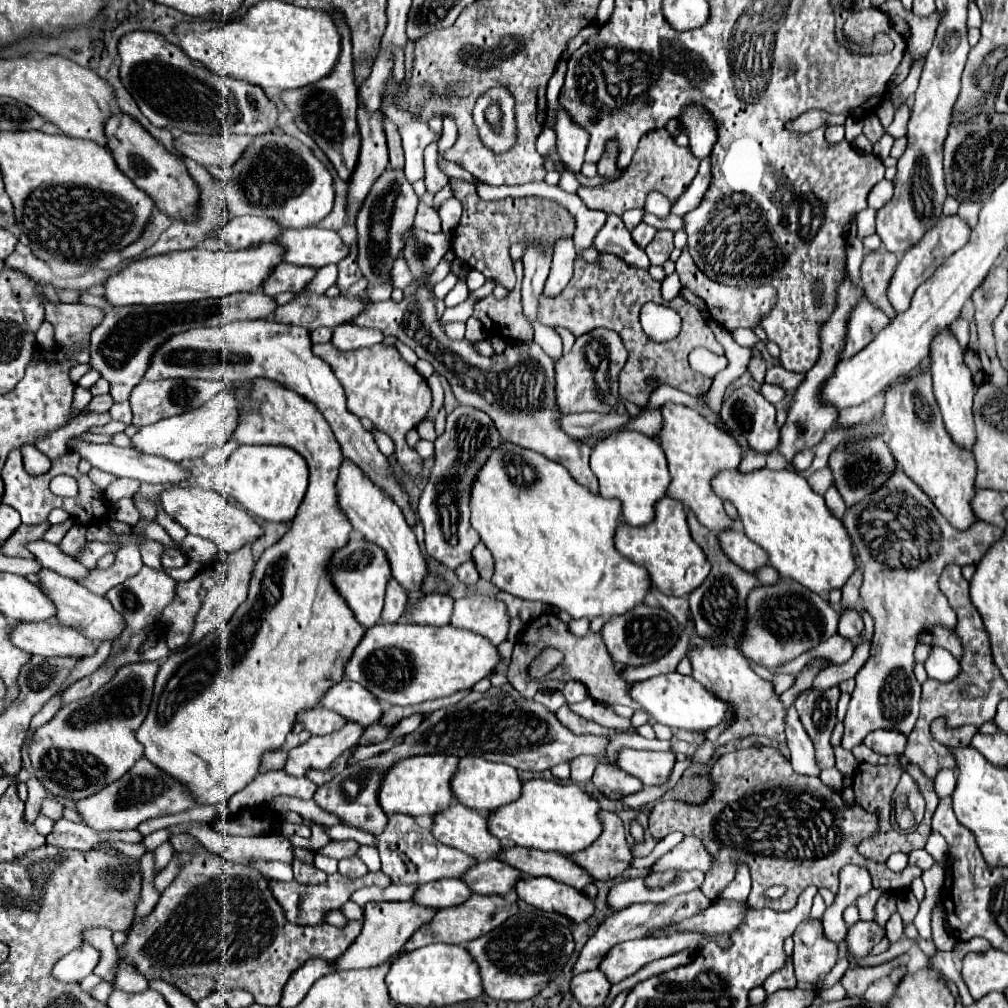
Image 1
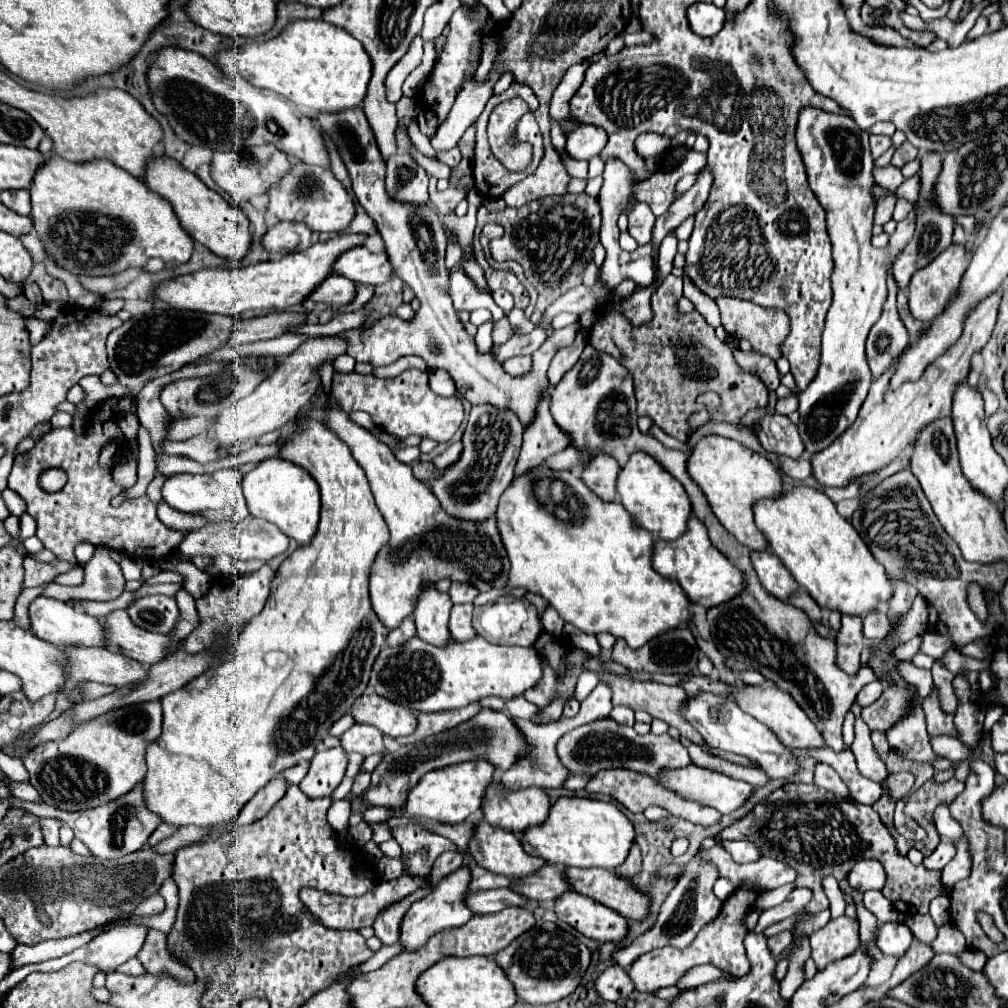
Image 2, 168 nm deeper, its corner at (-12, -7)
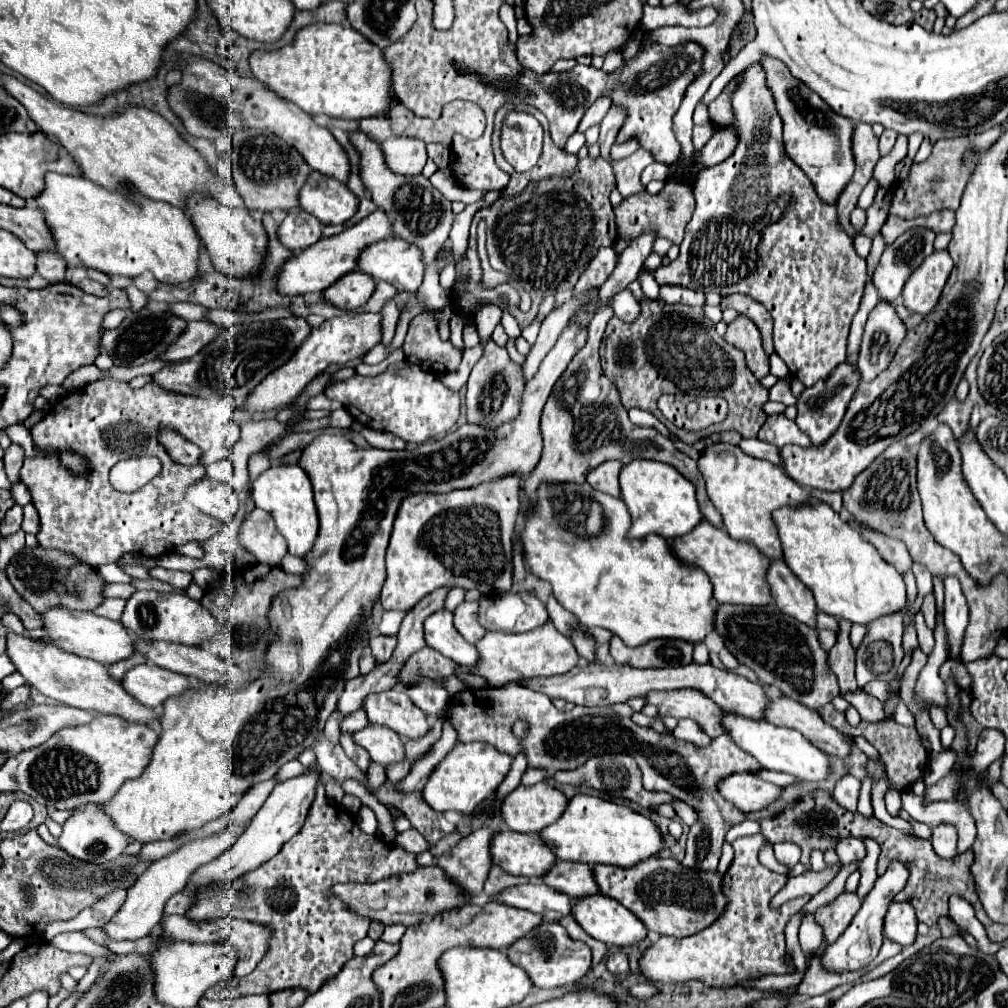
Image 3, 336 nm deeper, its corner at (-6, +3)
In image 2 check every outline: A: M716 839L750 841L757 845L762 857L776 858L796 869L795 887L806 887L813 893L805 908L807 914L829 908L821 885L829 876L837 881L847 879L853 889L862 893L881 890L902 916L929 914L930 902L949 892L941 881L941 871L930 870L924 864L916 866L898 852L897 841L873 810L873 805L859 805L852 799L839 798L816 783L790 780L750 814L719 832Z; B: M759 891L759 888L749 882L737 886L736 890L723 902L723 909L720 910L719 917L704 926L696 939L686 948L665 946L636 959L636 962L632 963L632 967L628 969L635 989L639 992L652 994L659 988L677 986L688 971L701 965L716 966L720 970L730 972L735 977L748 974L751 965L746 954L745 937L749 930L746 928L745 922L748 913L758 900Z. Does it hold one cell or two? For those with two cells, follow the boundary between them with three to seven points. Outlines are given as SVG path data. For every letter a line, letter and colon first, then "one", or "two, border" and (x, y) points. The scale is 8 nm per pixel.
A: two, border (847, 878), (847, 872), (860, 859), (873, 857), (884, 868), (886, 877), (881, 890)
B: one

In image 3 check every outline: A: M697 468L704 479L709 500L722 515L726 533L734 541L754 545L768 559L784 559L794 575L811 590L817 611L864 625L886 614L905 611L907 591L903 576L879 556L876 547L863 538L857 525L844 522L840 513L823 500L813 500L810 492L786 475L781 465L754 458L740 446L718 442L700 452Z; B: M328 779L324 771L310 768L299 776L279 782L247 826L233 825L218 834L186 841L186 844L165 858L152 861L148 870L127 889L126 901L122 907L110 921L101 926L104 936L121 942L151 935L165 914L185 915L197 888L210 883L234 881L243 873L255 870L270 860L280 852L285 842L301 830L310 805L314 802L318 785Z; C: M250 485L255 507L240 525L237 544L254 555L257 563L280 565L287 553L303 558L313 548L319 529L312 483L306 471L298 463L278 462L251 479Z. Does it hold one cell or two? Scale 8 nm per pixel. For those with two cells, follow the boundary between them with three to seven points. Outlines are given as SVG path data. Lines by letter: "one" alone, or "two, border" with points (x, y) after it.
A: two, border (814, 501), (792, 506), (782, 505), (772, 512), (771, 520), (777, 531), (783, 558)
B: two, border (246, 826), (229, 848), (200, 865), (189, 876), (186, 884), (163, 905), (165, 913)
C: two, border (255, 507), (257, 506), (265, 510), (271, 516), (274, 527), (285, 540), (288, 552)

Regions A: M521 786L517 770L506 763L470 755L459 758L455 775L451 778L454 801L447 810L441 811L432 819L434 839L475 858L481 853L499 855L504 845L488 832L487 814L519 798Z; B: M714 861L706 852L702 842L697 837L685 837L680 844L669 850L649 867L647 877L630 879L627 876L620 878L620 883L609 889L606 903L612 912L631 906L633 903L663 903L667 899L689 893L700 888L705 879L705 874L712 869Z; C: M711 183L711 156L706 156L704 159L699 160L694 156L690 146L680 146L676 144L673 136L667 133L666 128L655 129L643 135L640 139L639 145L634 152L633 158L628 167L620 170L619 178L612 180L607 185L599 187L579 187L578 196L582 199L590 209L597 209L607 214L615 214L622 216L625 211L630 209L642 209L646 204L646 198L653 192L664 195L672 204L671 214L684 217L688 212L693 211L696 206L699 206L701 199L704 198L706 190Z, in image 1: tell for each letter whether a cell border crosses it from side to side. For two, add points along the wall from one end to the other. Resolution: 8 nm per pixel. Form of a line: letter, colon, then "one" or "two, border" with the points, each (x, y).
A: two, border (454, 800), (456, 799), (466, 806), (486, 814)
B: two, border (649, 872), (661, 872), (666, 869), (675, 869), (681, 872), (699, 869), (704, 874)
C: two, border (701, 160), (697, 173), (673, 204)

